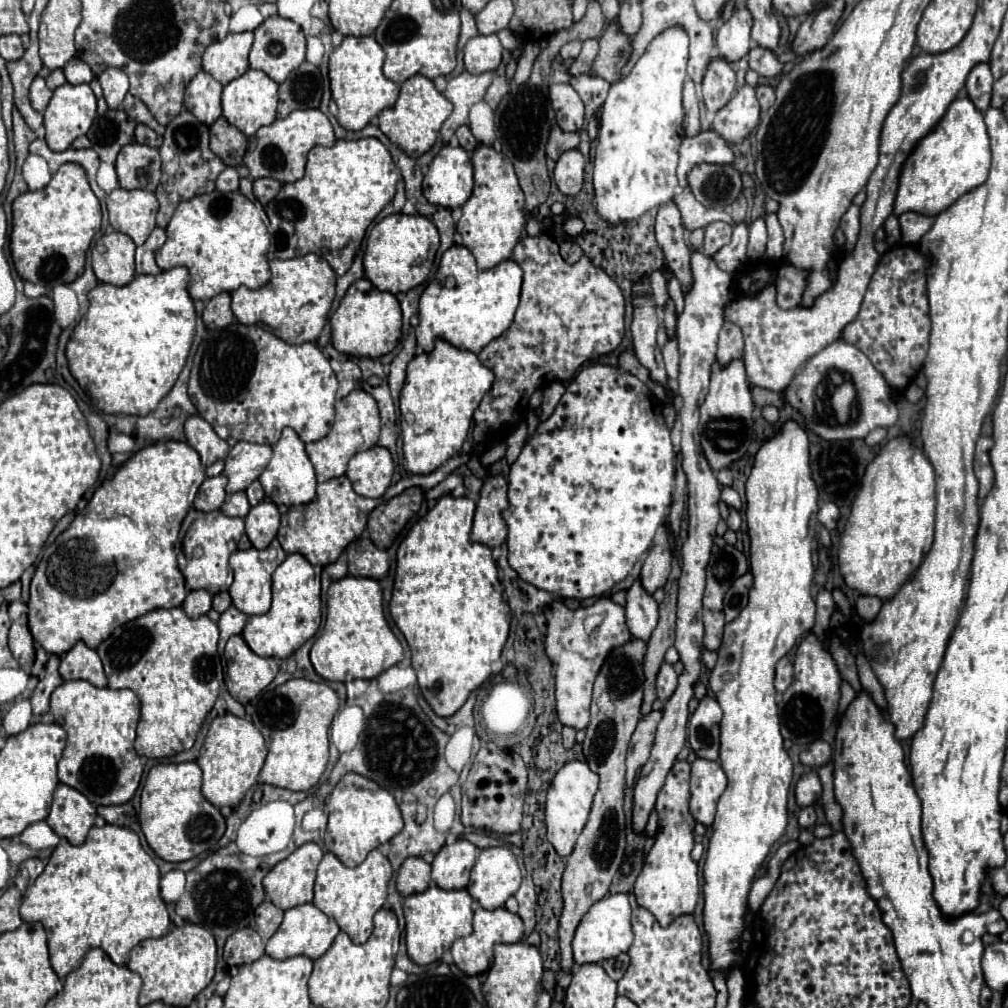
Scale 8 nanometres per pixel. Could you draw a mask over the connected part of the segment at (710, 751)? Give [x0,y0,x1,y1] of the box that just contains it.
[687,697,721,761]

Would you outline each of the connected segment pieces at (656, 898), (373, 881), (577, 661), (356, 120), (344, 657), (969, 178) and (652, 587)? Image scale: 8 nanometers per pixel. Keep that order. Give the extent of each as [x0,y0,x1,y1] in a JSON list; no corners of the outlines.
[[635,761,701,927],[313,849,393,943],[545,597,631,729],[329,37,399,131],[311,575,403,681],[895,97,991,215],[641,545,671,595]]

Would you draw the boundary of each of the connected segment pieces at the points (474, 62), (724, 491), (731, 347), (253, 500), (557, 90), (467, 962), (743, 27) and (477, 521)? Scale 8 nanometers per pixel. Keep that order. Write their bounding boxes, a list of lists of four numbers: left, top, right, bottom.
[[465,35,501,75],[721,487,741,509],[717,323,743,365],[247,481,265,505],[549,83,583,131],[451,907,523,975],[717,9,751,61],[471,475,507,547]]

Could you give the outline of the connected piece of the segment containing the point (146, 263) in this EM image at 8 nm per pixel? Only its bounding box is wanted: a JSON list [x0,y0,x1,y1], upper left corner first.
[135,227,165,275]

